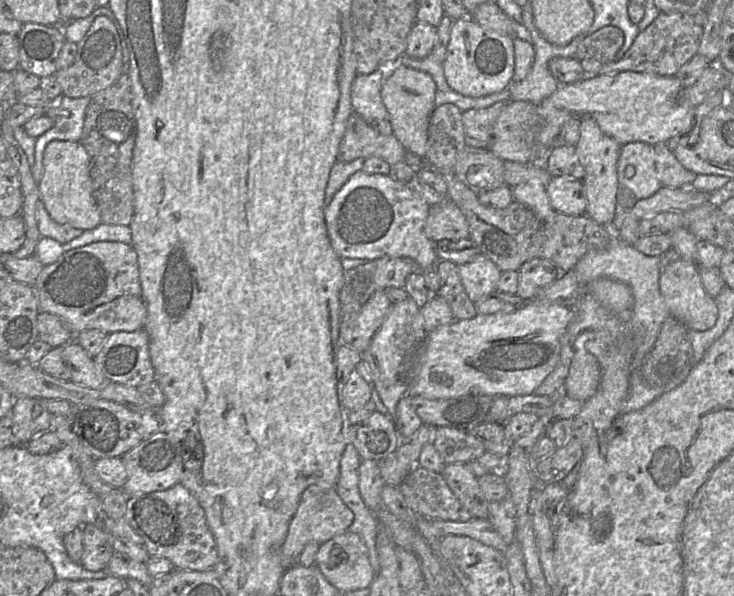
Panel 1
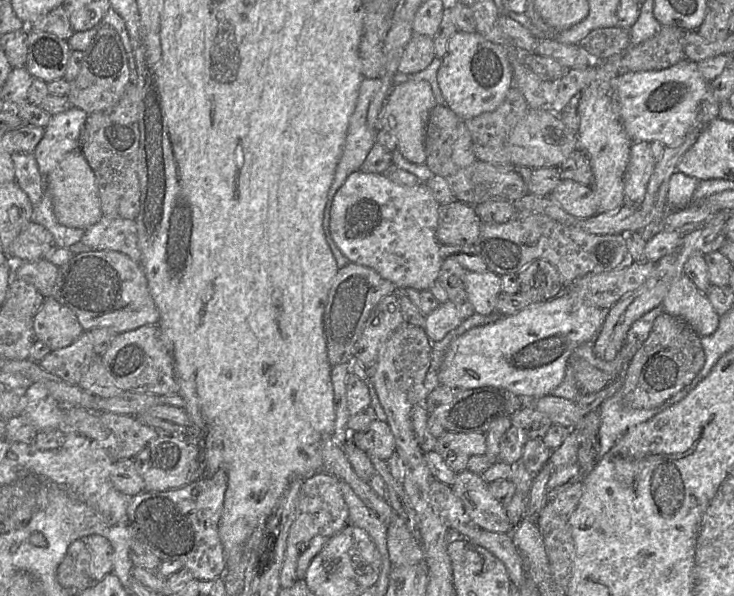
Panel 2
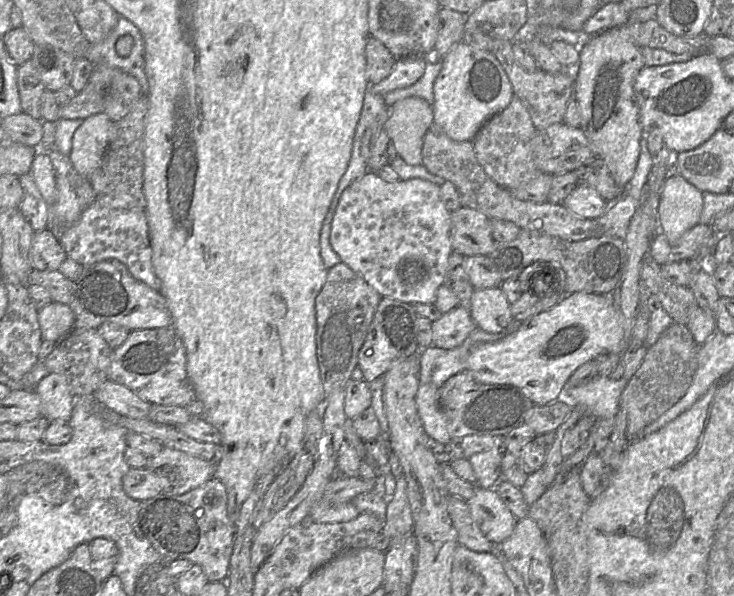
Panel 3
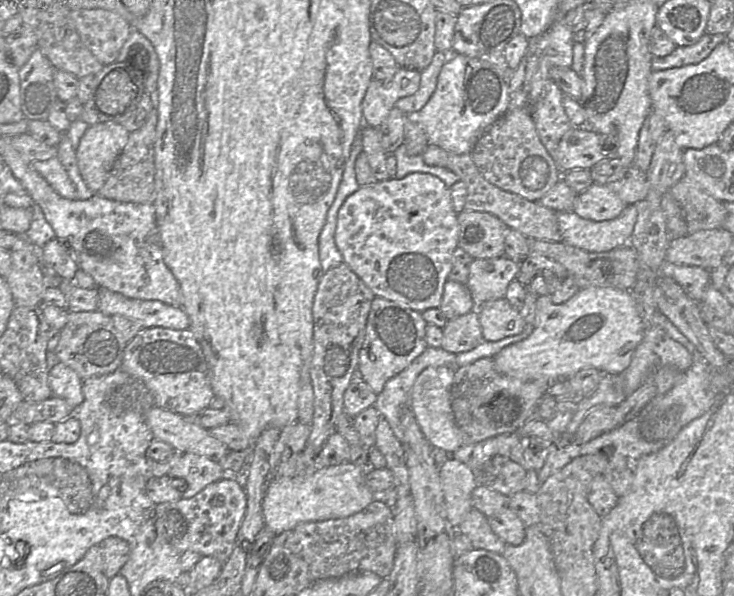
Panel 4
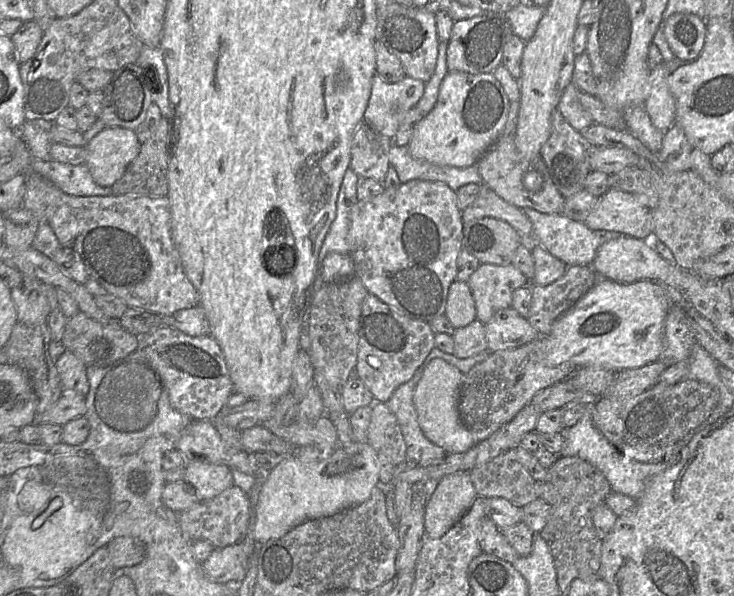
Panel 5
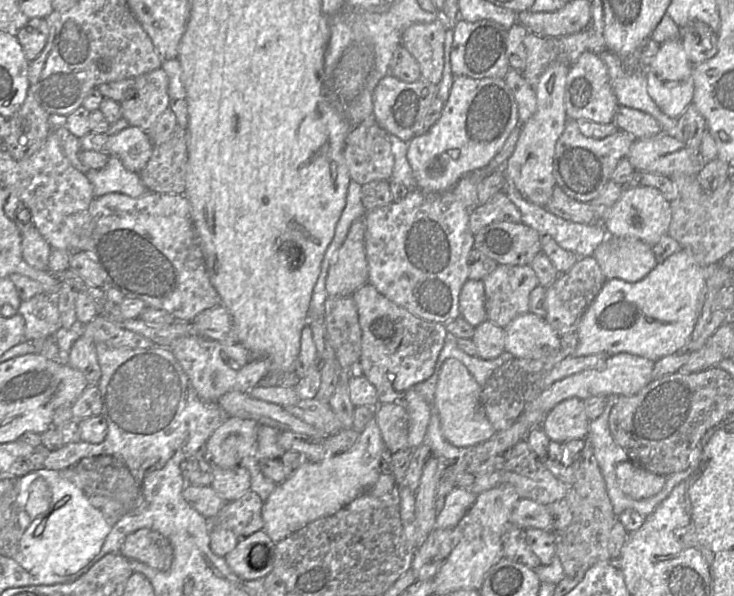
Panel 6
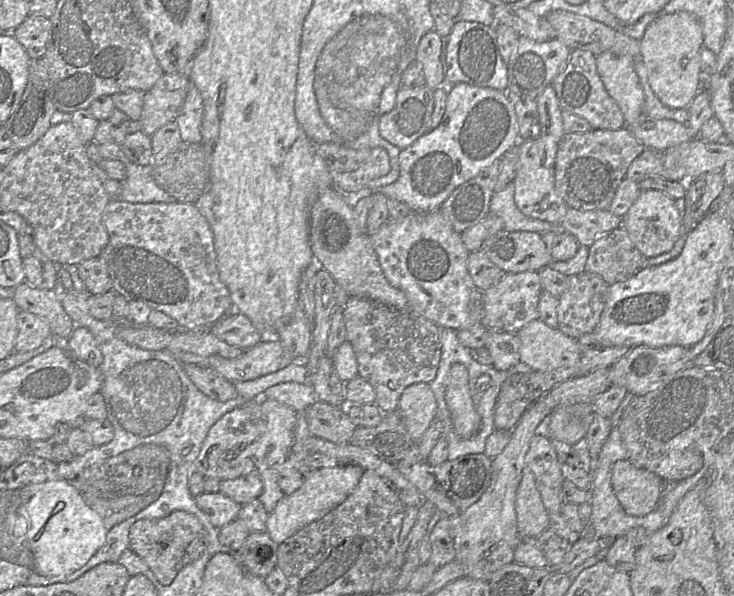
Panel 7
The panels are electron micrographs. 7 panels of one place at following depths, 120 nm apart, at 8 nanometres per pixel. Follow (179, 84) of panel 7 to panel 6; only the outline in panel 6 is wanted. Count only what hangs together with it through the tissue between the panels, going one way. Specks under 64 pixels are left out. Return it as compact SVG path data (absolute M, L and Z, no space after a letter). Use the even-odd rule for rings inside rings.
M159 68L134 80L134 88L129 88L125 99L119 103L121 115L129 126L147 132L158 117L169 109L169 79L166 72Z

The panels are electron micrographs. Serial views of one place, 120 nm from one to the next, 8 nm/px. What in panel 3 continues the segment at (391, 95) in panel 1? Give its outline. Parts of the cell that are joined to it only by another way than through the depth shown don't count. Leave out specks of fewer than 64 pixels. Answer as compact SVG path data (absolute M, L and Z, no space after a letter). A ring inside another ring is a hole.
M407 97L391 107L383 128L397 155L409 165L422 164L424 135L433 124L432 106L419 97Z

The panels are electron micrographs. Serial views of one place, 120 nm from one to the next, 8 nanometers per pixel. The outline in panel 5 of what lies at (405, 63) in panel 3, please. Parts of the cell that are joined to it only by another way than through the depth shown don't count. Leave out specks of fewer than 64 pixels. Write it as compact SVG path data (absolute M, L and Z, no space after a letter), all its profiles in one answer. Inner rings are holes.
M375 74L363 121L382 136L393 139L404 115L416 106L424 89L424 82L407 75L397 83L388 83Z

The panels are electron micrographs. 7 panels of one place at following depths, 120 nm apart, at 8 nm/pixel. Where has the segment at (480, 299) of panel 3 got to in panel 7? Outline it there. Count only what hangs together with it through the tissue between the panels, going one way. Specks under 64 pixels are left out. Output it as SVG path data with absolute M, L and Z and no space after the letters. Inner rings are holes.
M539 318L516 333L520 340L520 361L535 371L549 371L574 364L580 356L577 340L551 328Z

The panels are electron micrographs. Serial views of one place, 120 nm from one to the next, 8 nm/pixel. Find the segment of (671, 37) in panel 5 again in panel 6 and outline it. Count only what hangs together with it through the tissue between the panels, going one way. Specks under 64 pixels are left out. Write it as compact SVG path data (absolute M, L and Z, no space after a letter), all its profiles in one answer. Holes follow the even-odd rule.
M702 22L680 28L680 40L691 65L701 64L717 53L717 36Z

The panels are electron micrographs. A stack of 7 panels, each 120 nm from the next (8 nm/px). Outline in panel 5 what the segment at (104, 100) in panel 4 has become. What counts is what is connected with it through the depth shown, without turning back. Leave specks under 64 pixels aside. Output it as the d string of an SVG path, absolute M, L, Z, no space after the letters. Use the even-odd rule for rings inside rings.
M123 73L113 81L112 91L117 116L125 121L134 119L141 110L144 98L140 81L129 73Z

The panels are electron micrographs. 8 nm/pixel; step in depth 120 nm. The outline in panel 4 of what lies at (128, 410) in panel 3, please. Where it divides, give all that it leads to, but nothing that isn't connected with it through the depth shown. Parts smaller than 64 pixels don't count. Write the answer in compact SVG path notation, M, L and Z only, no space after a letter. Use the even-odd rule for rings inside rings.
M153 406L146 413L146 423L154 438L170 444L177 453L193 453L207 456L212 460L222 459L228 452L228 447L213 437L208 429L189 422L185 416Z

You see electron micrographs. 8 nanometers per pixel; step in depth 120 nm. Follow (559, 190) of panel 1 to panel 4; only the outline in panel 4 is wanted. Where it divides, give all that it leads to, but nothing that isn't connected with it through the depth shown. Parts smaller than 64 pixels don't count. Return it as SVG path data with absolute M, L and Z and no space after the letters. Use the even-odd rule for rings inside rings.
M592 184L579 193L572 212L592 221L606 221L618 217L627 205L608 187Z

